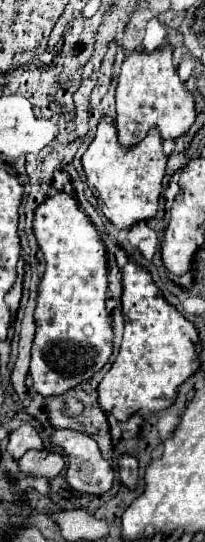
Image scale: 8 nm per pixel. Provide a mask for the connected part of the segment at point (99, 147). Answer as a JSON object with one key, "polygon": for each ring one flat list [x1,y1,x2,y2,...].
{"polygon":[[103,115,97,123,97,133,87,151,81,157,87,183,95,197,101,201,99,207,103,215,117,227,129,229,139,221,147,221,157,213,157,203,161,195,161,183,167,167,167,155,163,153,163,137,159,129,153,127,149,135,135,147,123,147,117,139,117,127,113,117]]}

